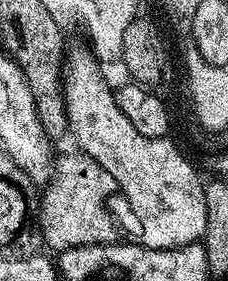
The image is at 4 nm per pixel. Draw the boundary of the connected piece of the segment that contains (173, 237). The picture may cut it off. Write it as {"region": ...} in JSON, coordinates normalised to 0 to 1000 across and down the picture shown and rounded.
{"region":[[[364,164],[364,171],[329,171],[289,189],[285,224],[276,235],[276,359],[294,381],[294,452],[307,480],[329,480],[342,537],[364,541],[390,562],[421,569],[461,605],[478,605],[478,619],[496,619],[518,680],[539,683],[539,698],[557,708],[557,726],[575,737],[575,754],[592,765],[592,783],[610,794],[610,826],[618,836],[618,865],[645,883],[789,883],[816,868],[846,868],[886,858],[899,833],[899,804],[908,801],[908,737],[899,733],[899,690],[890,687],[899,655],[882,637],[873,644],[877,601],[860,594],[820,552],[798,541],[781,509],[750,491],[636,491],[618,477],[601,477],[601,459],[566,434],[566,420],[548,420],[548,406],[531,406],[531,377],[513,377],[504,359],[504,335],[491,302],[469,302],[469,285],[452,274],[461,253],[456,231],[421,206],[412,185],[395,167]]]}

